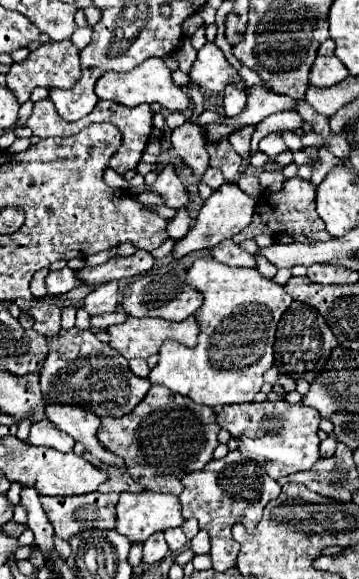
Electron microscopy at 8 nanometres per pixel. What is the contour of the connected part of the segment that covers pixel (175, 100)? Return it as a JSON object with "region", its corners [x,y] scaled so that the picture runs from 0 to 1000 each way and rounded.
{"region":[[[418,98],[357,126],[318,126],[318,123],[290,126],[267,143],[267,164],[279,171],[323,174],[351,185],[373,185],[396,178],[412,178],[412,181],[446,178],[468,192],[518,192],[529,185],[529,164],[479,143],[479,126],[462,116],[457,102],[446,98]]]}

